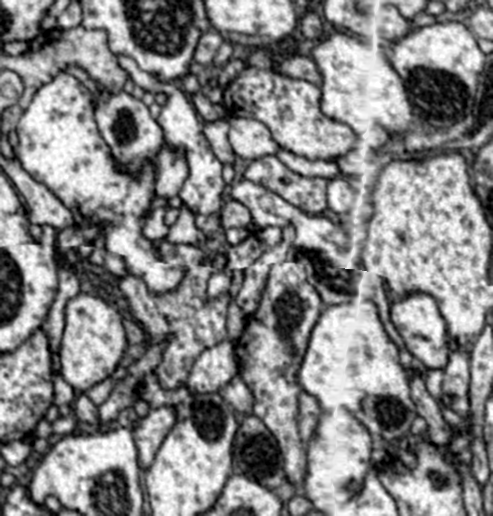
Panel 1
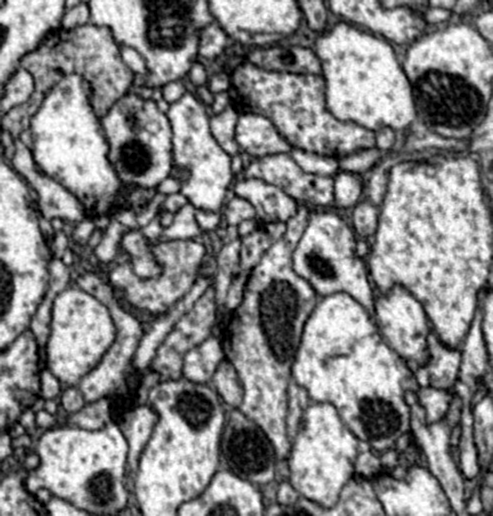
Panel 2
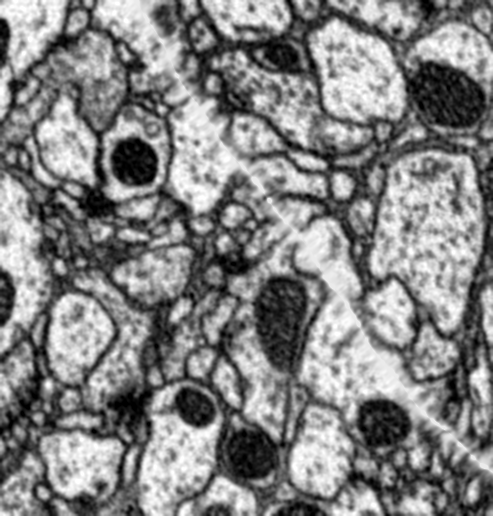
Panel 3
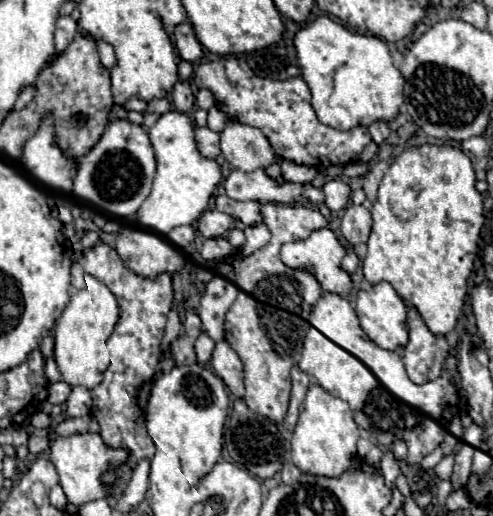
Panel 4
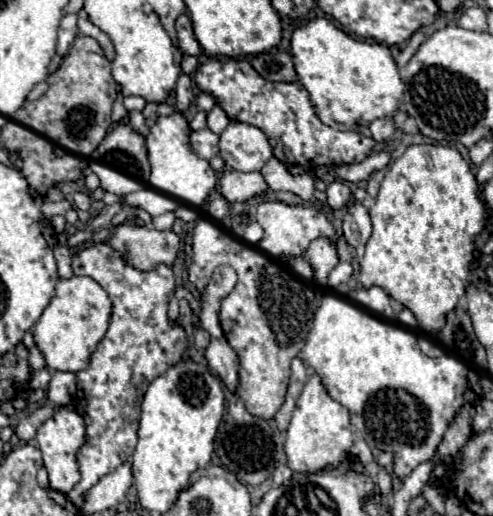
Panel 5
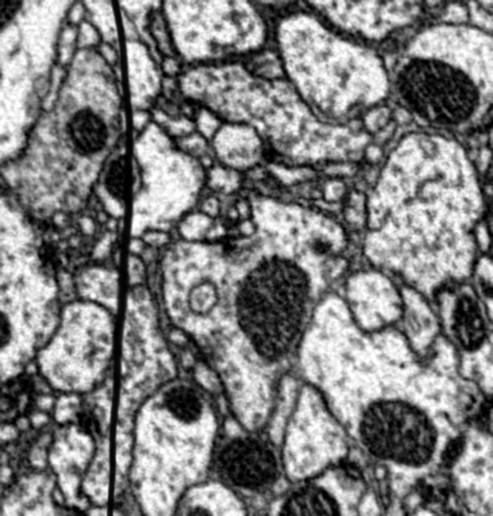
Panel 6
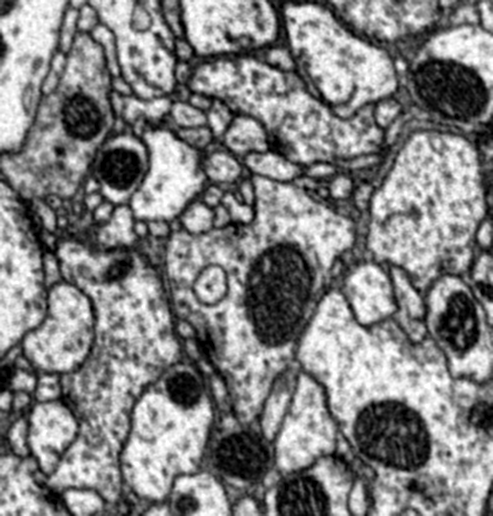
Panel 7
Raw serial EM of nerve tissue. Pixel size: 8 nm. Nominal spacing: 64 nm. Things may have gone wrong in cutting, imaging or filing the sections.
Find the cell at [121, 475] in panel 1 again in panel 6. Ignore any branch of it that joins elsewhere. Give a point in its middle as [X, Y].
[72, 449]

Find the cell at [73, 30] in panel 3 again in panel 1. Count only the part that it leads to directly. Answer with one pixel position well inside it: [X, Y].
[72, 18]

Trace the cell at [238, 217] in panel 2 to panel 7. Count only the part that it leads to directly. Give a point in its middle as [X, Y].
[198, 218]

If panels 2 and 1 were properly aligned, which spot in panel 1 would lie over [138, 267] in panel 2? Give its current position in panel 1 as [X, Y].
[147, 272]

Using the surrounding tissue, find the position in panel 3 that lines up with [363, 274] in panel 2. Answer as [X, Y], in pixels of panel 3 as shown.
[361, 271]

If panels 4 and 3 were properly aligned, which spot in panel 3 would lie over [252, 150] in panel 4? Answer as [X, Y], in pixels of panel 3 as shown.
[258, 138]

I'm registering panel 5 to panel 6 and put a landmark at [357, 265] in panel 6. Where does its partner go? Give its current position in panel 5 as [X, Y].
[352, 276]

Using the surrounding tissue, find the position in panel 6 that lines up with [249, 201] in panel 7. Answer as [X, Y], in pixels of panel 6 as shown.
[240, 209]

